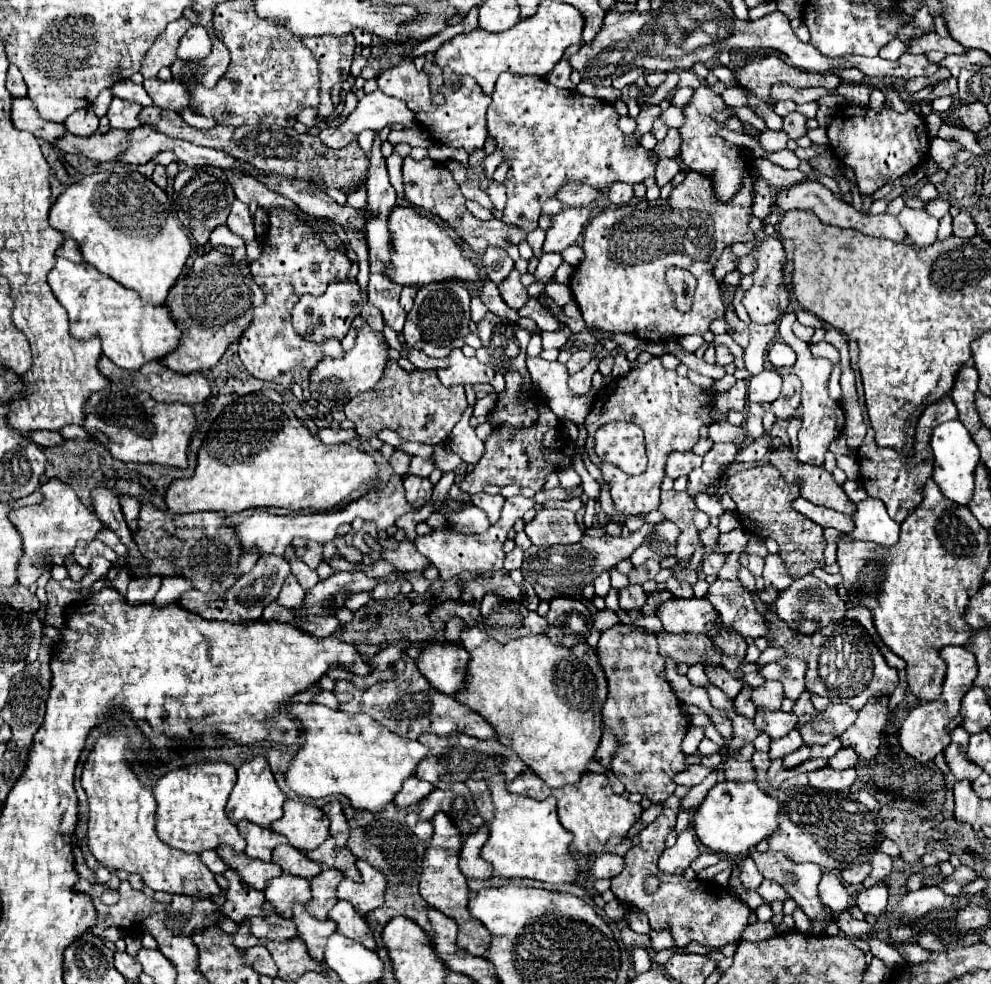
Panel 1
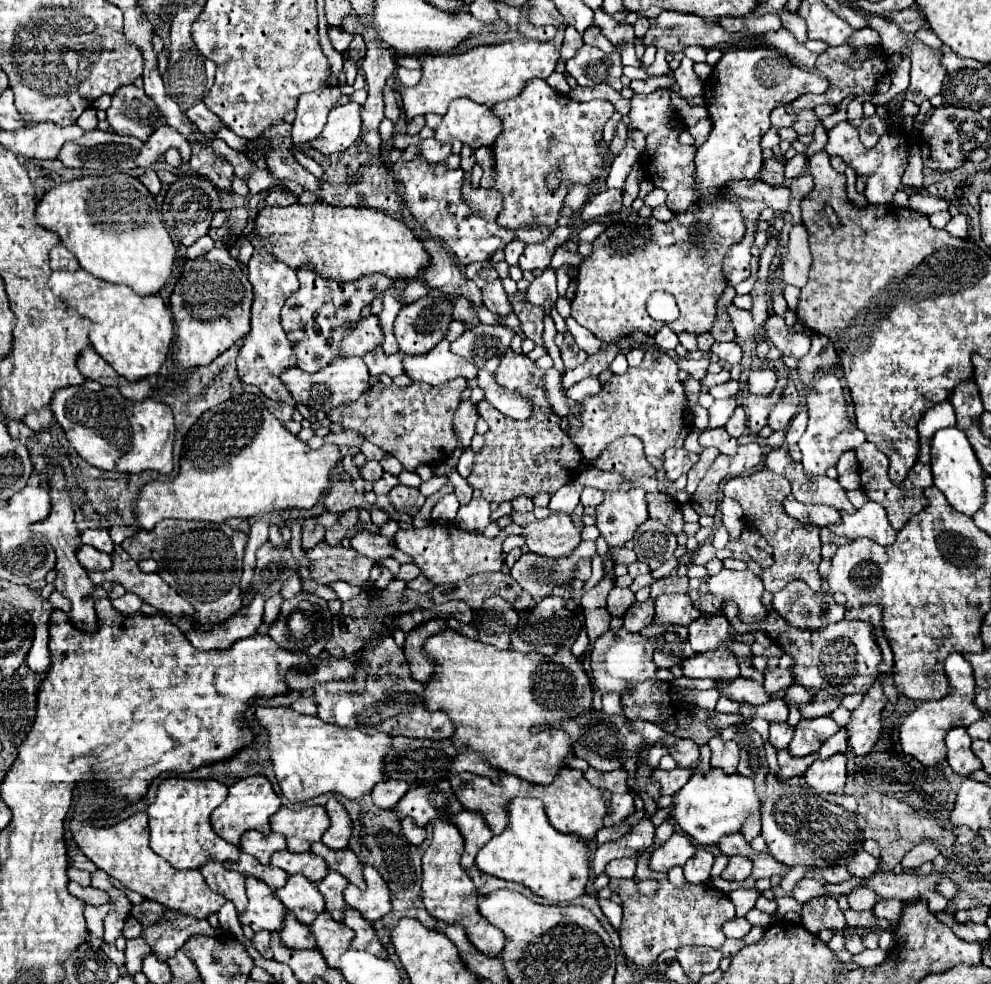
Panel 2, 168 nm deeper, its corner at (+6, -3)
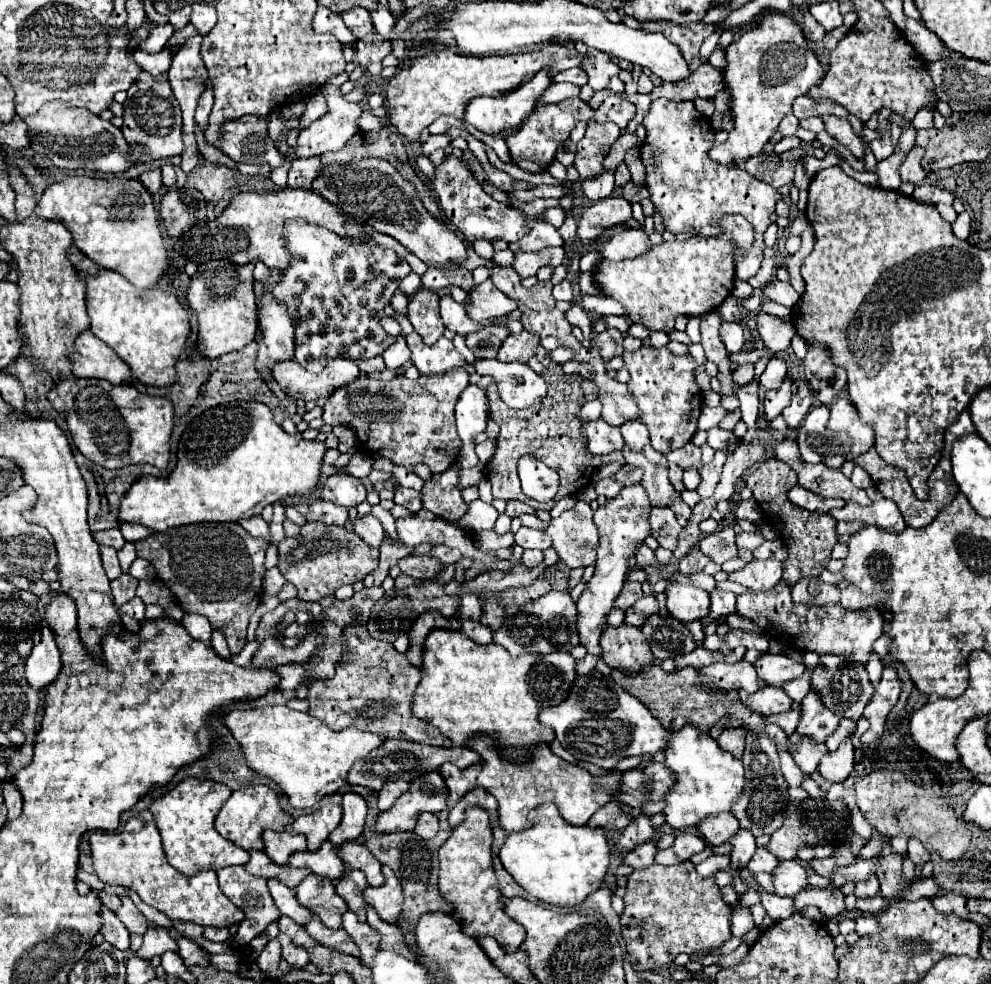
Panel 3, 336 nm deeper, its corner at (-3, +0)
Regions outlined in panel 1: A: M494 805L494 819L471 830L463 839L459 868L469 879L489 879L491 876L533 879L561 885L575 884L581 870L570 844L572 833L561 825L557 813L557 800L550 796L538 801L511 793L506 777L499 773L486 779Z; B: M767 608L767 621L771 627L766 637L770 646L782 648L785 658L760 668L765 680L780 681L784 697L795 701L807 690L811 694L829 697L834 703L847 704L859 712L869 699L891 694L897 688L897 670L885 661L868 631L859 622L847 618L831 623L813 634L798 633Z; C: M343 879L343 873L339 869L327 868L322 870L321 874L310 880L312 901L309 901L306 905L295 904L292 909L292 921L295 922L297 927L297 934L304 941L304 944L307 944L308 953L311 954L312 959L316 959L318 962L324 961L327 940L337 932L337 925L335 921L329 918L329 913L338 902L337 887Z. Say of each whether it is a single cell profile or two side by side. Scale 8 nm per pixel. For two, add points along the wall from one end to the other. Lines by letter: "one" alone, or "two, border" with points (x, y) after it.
A: two, border (488, 824), (488, 836), (482, 844), (480, 855), (491, 865), (493, 875)
B: two, border (786, 655), (799, 657), (806, 664), (806, 689)
C: two, border (303, 906), (315, 917), (328, 919)

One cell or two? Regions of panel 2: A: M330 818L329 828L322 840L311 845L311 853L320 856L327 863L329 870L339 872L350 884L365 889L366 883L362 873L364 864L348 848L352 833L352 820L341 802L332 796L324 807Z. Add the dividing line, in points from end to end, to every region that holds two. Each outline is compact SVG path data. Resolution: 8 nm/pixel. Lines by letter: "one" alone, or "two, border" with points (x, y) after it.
A: two, border (320, 841), (333, 849), (347, 847)

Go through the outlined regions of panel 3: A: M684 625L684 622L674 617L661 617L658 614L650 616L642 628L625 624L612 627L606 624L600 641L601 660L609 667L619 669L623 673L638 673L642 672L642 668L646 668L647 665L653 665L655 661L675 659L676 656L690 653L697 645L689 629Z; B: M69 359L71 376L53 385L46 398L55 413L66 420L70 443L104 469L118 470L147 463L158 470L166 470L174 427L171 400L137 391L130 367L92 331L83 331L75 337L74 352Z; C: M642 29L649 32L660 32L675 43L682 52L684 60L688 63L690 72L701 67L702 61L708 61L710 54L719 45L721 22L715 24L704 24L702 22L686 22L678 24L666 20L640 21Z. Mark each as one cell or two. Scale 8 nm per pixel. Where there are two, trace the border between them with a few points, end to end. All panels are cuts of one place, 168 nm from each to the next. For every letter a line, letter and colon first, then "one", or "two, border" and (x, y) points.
A: two, border (641, 628), (649, 650), (656, 660)
B: two, border (71, 376), (103, 378), (114, 384), (122, 384), (124, 382), (133, 384)
C: two, border (715, 24), (715, 29), (700, 45), (699, 54), (702, 60)

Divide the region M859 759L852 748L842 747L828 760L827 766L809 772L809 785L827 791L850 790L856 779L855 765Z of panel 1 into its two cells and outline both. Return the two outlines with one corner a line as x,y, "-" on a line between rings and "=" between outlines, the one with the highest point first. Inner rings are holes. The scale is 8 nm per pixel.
842,747
839,752
835,753
835,755
828,760
828,765
832,769
841,771
843,769
848,769
849,767
855,768
859,759
857,752
852,748
=
827,765
821,767
821,769
816,769
816,771
809,772
808,775
811,787
819,790
840,792
850,790
850,787
853,786
856,779
856,768
849,767
837,771

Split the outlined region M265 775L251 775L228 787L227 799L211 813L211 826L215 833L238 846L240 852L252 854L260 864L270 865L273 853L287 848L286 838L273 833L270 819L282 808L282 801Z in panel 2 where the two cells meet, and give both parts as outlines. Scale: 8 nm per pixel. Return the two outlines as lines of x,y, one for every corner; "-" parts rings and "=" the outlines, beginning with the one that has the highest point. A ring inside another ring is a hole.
251,775
228,787
227,799
211,813
211,826
215,833
229,843
238,846
241,836
247,830
270,834
270,819
282,808
282,801
271,787
265,775
=
247,830
241,836
239,845
240,852
252,854
260,864
270,865
273,853
287,848
286,838
279,833
270,832
262,834
257,830

